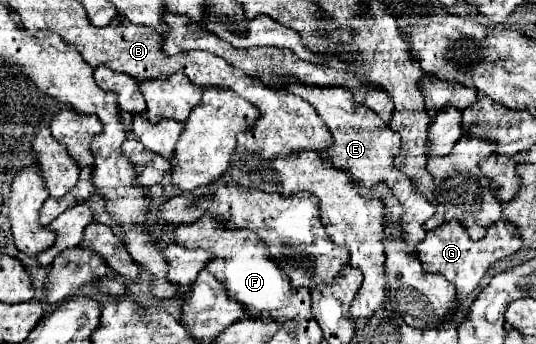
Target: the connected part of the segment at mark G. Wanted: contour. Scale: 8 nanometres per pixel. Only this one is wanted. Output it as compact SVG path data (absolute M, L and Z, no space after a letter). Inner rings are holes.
M458 220L440 224L436 230L430 230L426 234L426 238L418 244L424 272L442 274L442 276L446 276L446 280L450 280L456 286L456 304L454 304L456 310L460 310L464 300L478 288L478 282L486 276L488 268L496 260L514 254L518 248L520 248L518 240L516 240L516 236L512 236L512 228L508 228L508 224L504 224L504 220L498 220L494 226L490 226L488 234L480 240L480 244L470 242L470 236L466 234L466 230L460 226Z

